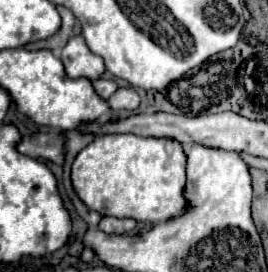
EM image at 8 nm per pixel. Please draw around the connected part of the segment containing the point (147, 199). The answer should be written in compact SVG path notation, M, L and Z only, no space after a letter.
M133 133L99 135L87 145L71 167L71 181L81 201L101 213L113 217L129 217L143 223L163 223L187 213L189 205L183 197L187 155L179 141L141 137Z

